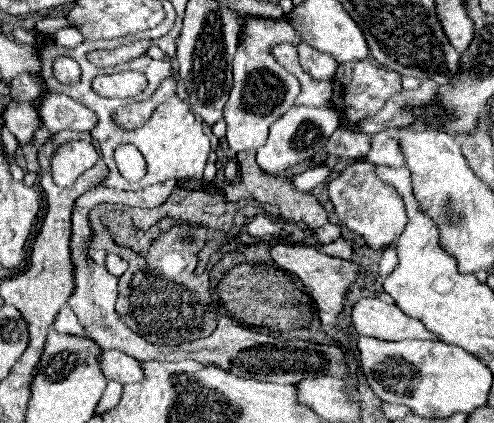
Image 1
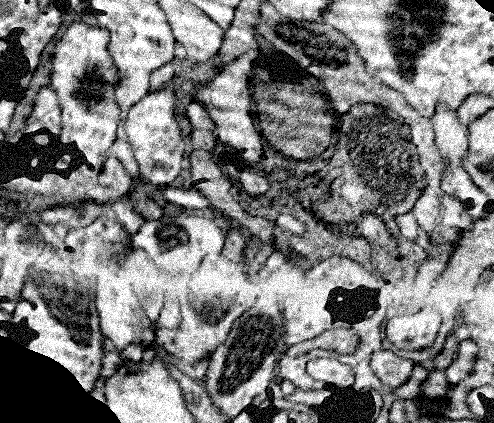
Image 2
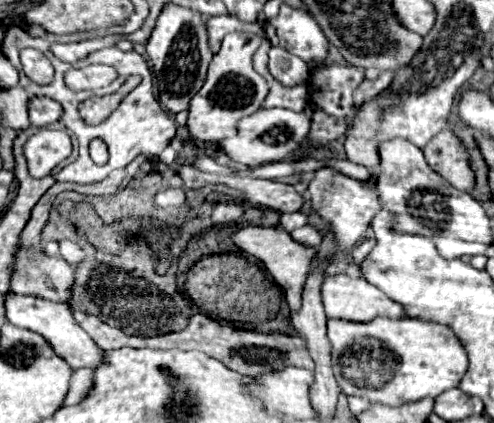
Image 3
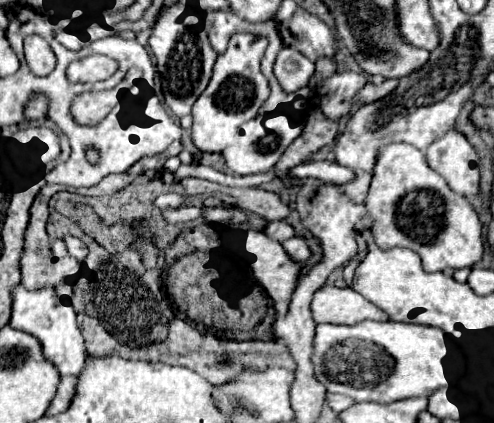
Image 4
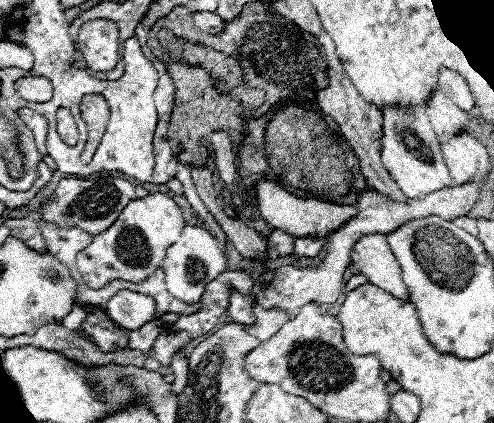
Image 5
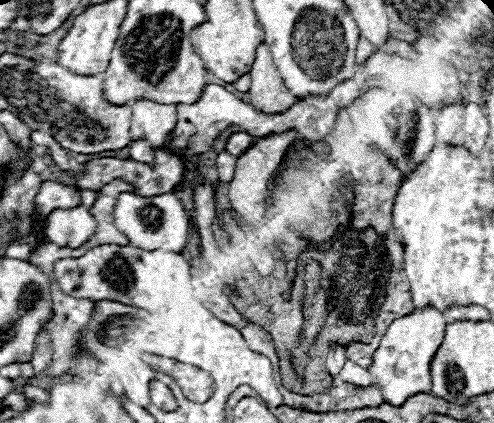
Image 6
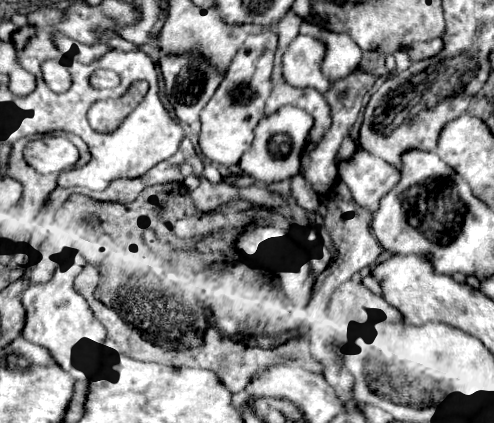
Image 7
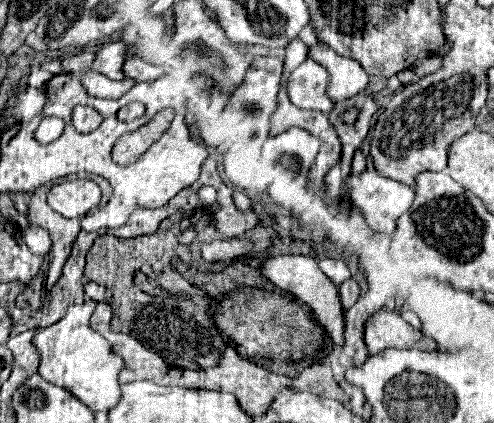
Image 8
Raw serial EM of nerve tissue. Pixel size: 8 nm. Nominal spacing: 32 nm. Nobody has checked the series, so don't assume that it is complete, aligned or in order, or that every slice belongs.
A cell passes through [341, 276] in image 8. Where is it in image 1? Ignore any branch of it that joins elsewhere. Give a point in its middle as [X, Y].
[329, 233]

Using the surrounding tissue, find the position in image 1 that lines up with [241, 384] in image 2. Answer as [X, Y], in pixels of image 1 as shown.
[199, 33]

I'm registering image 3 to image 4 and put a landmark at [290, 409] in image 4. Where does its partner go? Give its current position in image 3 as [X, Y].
[308, 408]

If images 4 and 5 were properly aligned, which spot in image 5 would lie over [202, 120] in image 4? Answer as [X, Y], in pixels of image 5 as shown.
[145, 212]

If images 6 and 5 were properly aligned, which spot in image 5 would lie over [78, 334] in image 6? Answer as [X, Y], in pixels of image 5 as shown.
[65, 221]

